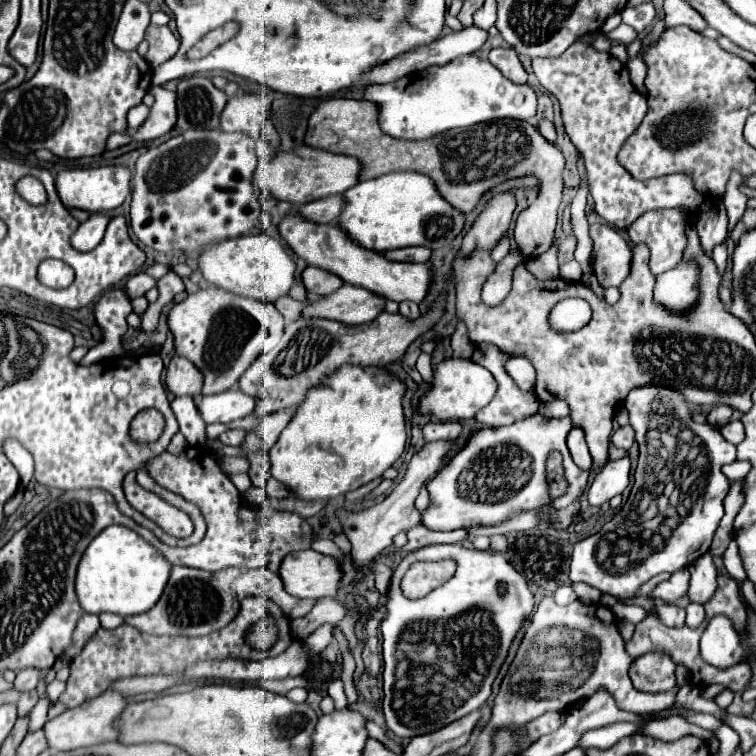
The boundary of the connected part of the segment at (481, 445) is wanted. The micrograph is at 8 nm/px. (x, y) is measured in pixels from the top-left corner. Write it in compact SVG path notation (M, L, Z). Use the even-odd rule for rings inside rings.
M532 414L510 426L482 428L472 432L466 444L430 480L430 508L422 514L422 524L430 530L470 530L474 526L500 524L508 518L514 518L524 508L554 506L562 510L571 505L586 490L589 471L580 470L566 448L566 436L570 428L570 418L548 420L540 414ZM550 450L564 454L568 494L558 498L560 506L548 494L546 456Z

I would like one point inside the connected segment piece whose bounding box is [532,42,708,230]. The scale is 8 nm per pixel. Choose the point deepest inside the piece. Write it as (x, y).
(600, 108)

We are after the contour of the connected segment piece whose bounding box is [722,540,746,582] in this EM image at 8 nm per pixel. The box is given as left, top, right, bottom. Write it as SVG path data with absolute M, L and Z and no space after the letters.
M734 540L730 542L730 546L728 546L728 550L724 552L724 556L722 556L722 558L724 558L724 566L726 566L728 574L730 574L734 580L742 582L742 580L746 578L746 572L744 572L744 568L742 568L739 548L734 544Z

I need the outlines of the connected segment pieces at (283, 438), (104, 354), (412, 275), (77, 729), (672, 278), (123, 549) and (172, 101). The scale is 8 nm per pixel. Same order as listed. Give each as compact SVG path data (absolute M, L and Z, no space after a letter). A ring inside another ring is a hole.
M344 366L326 376L322 384L306 394L302 404L294 410L292 420L282 430L278 442L270 450L272 476L286 484L296 496L306 500L336 498L374 478L380 478L404 452L406 446L406 422L402 400L406 394L406 384L388 374L384 368L362 368Z
M120 288L106 290L100 300L94 306L94 318L98 326L104 332L104 338L100 344L88 350L88 354L80 360L80 364L88 366L94 362L100 362L104 358L116 358L124 354L122 348L122 336L128 330L126 316L132 312L130 298Z
M290 212L288 218L284 218L280 224L280 234L288 242L288 246L308 264L328 270L340 276L342 282L358 288L362 286L368 292L378 294L386 300L392 300L398 304L408 300L408 302L420 304L432 286L432 262L400 264L400 262L384 260L384 256L376 254L374 250L358 248L354 242L348 240L348 236L344 236L344 232L340 232L336 224L312 224L296 216L294 212Z
M104 692L88 702L84 702L82 706L76 706L76 708L70 708L66 710L64 714L52 718L52 720L46 720L46 724L42 726L42 732L48 740L48 746L56 752L60 750L76 750L76 748L86 748L86 746L92 746L92 744L104 744L108 740L116 740L118 736L118 730L114 728L114 720L120 716L120 712L124 710L126 706L126 700L122 694L118 692Z
M682 262L674 270L668 270L656 278L654 298L656 302L676 310L686 312L698 300L698 264Z
M126 526L104 528L84 550L76 570L76 596L84 612L132 616L148 612L164 592L170 576L168 560Z
M152 86L150 94L154 96L154 106L148 120L132 134L132 140L136 142L160 138L176 124L176 92L168 92L162 86Z

